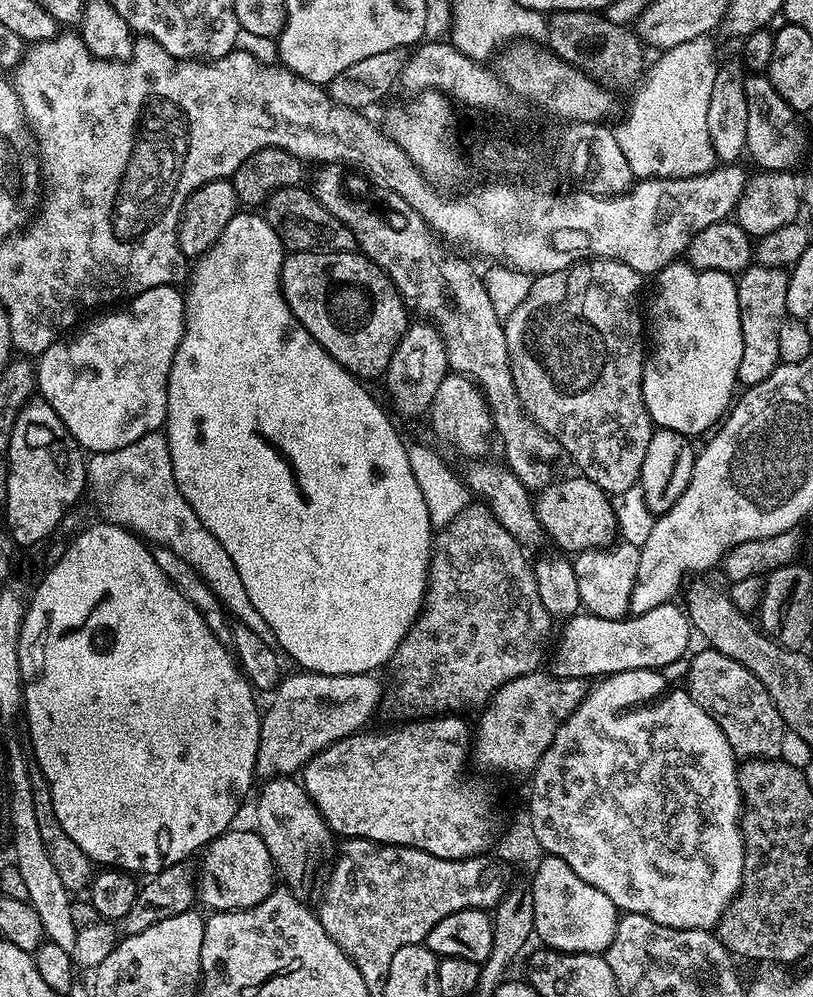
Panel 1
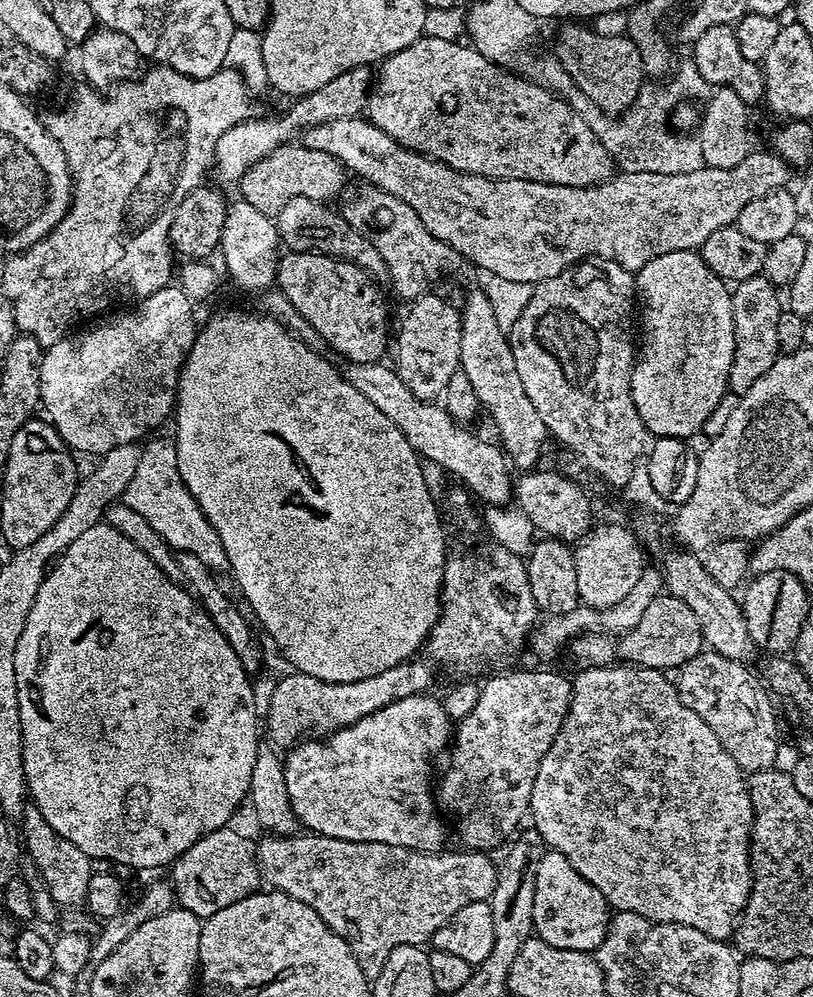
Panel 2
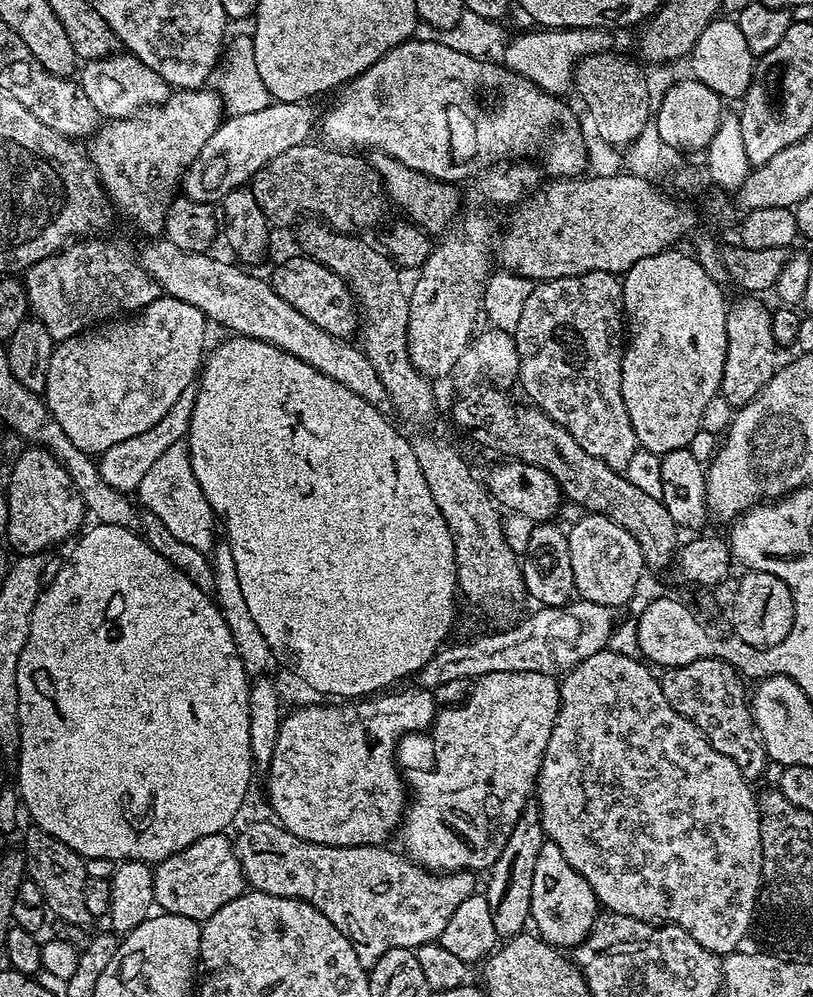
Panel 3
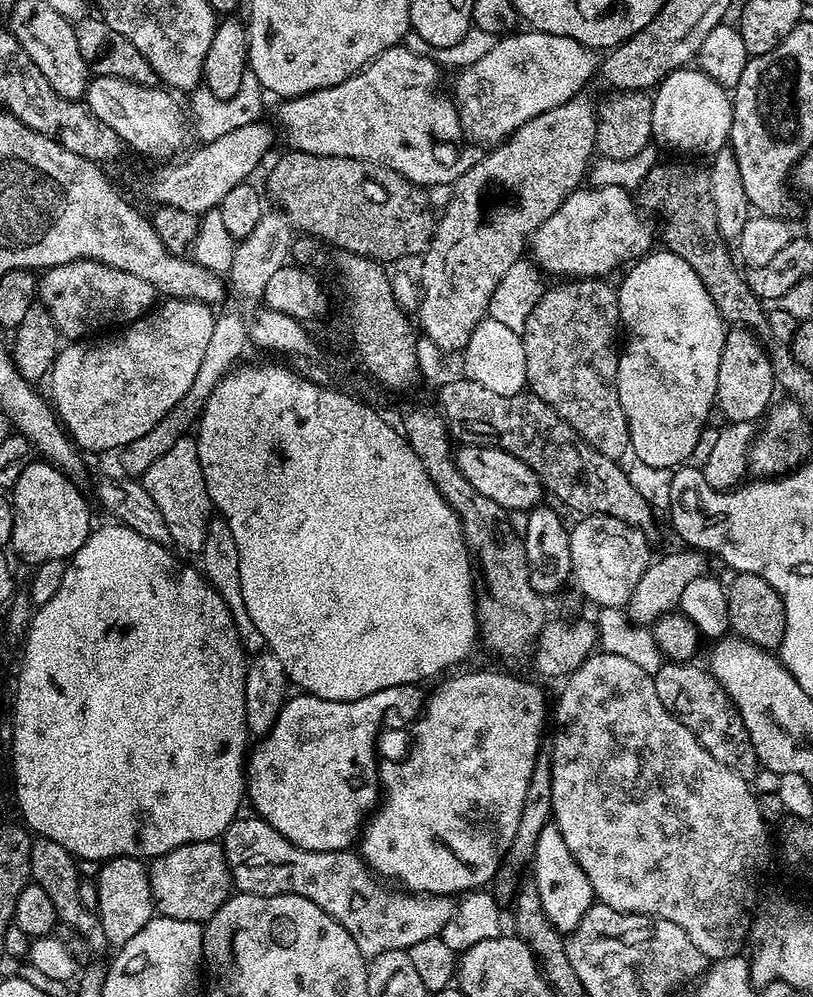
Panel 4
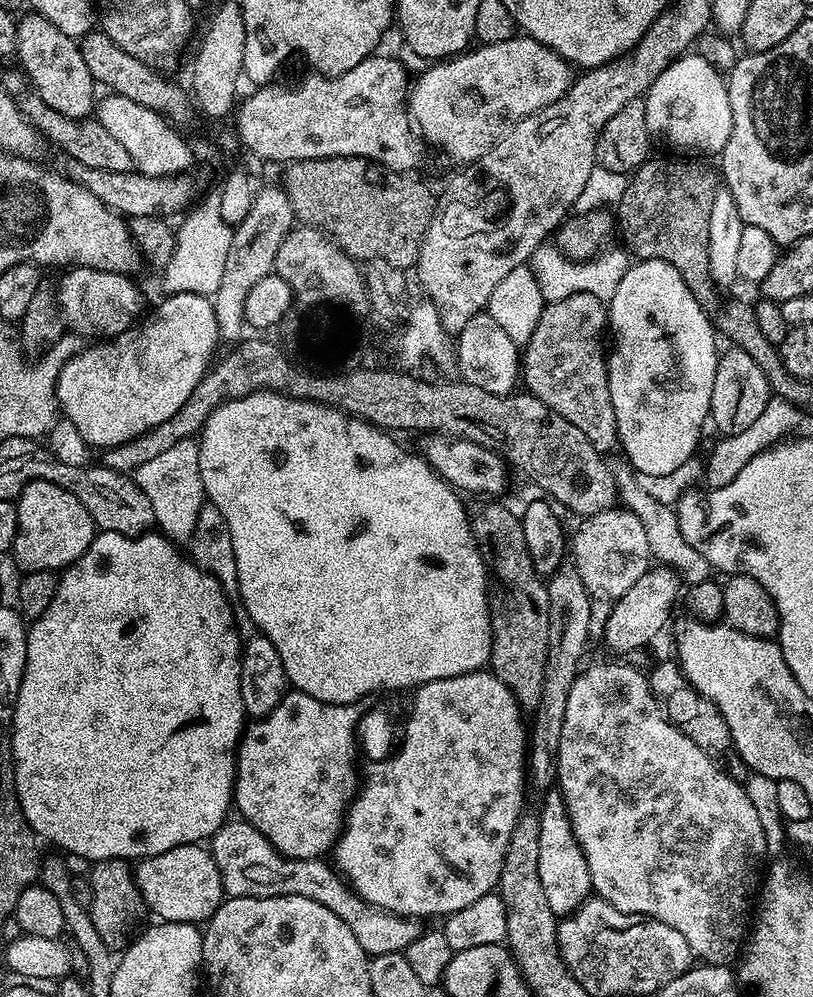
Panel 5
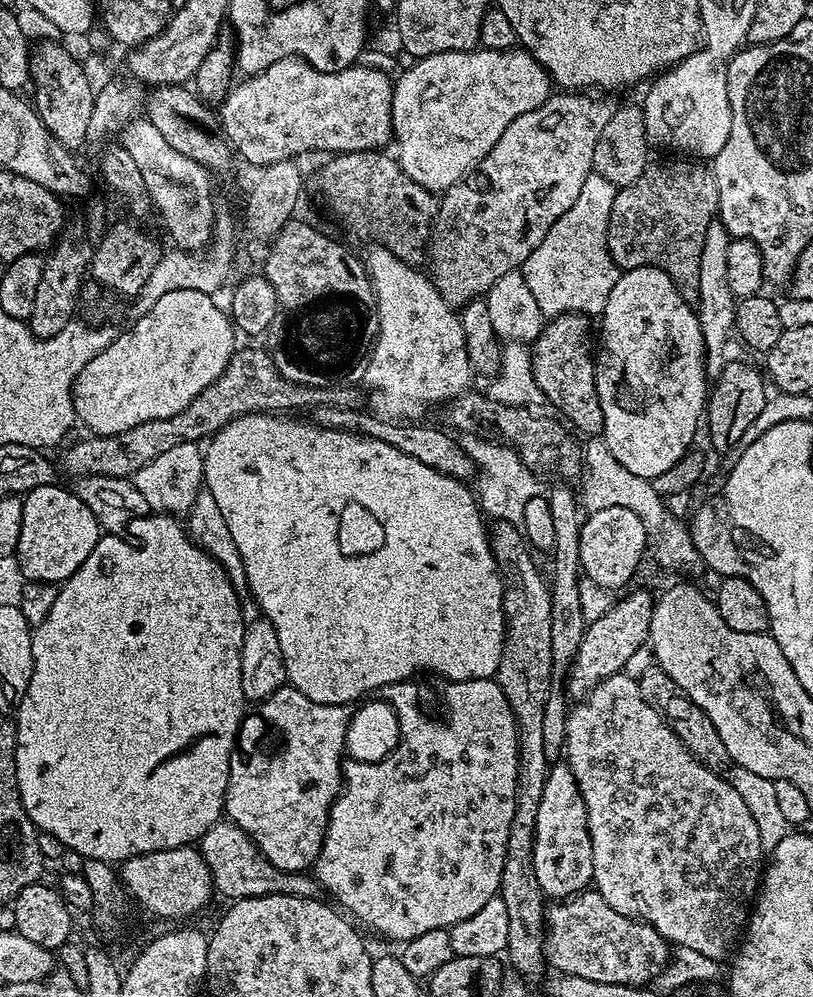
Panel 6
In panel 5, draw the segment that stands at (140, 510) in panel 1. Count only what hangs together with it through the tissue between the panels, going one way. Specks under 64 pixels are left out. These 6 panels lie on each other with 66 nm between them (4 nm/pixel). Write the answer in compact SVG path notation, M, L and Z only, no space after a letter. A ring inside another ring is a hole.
M195 439L183 440L177 442L175 446L170 446L170 450L165 450L163 454L157 454L150 462L145 462L134 473L136 484L146 494L147 498L150 498L150 503L154 508L155 527L173 542L191 541L195 527L198 524L199 512L206 503L204 487L202 486L202 470L198 466L199 457L199 443Z

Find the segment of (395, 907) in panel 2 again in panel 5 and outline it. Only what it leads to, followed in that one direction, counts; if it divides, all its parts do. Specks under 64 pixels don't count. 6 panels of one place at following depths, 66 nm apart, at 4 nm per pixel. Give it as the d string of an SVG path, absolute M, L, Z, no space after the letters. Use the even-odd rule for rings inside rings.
M243 818L225 822L210 838L210 851L214 862L218 862L222 886L229 897L301 896L322 902L322 906L338 914L338 918L350 926L350 934L358 938L358 946L362 946L369 957L403 952L422 931L419 919L396 916L393 912L383 912L373 904L367 904L329 861L327 864L327 859L295 860L283 856L254 825Z

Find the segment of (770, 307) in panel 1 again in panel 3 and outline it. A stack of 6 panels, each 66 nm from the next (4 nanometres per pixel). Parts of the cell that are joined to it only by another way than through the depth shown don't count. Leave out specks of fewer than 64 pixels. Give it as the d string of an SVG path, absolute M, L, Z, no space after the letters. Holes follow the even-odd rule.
M752 294L741 295L741 300L732 300L726 318L726 366L722 370L722 382L719 395L724 396L728 404L733 404L733 409L739 410L750 403L753 398L764 389L766 382L776 373L778 361L778 349L774 342L774 330L772 329L772 312L763 304L763 299Z

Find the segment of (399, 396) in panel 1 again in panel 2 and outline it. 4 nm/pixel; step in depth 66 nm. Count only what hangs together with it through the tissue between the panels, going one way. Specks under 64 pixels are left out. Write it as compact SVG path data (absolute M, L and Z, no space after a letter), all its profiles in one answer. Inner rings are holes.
M429 290L411 301L407 305L408 313L405 314L400 329L397 332L395 329L394 332L394 367L398 378L402 378L406 390L410 390L414 398L429 402L443 397L450 378L457 375L462 346L460 308L434 293L435 291Z

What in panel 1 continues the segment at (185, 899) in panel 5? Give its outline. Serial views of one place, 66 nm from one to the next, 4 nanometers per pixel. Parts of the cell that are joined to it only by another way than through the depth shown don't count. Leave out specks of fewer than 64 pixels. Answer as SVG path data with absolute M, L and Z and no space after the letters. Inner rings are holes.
M236 831L223 832L203 849L204 865L200 872L198 868L198 900L208 910L237 912L243 908L258 906L258 902L262 902L273 892L275 884L272 883L278 880L272 855L266 842L262 842L259 831Z

